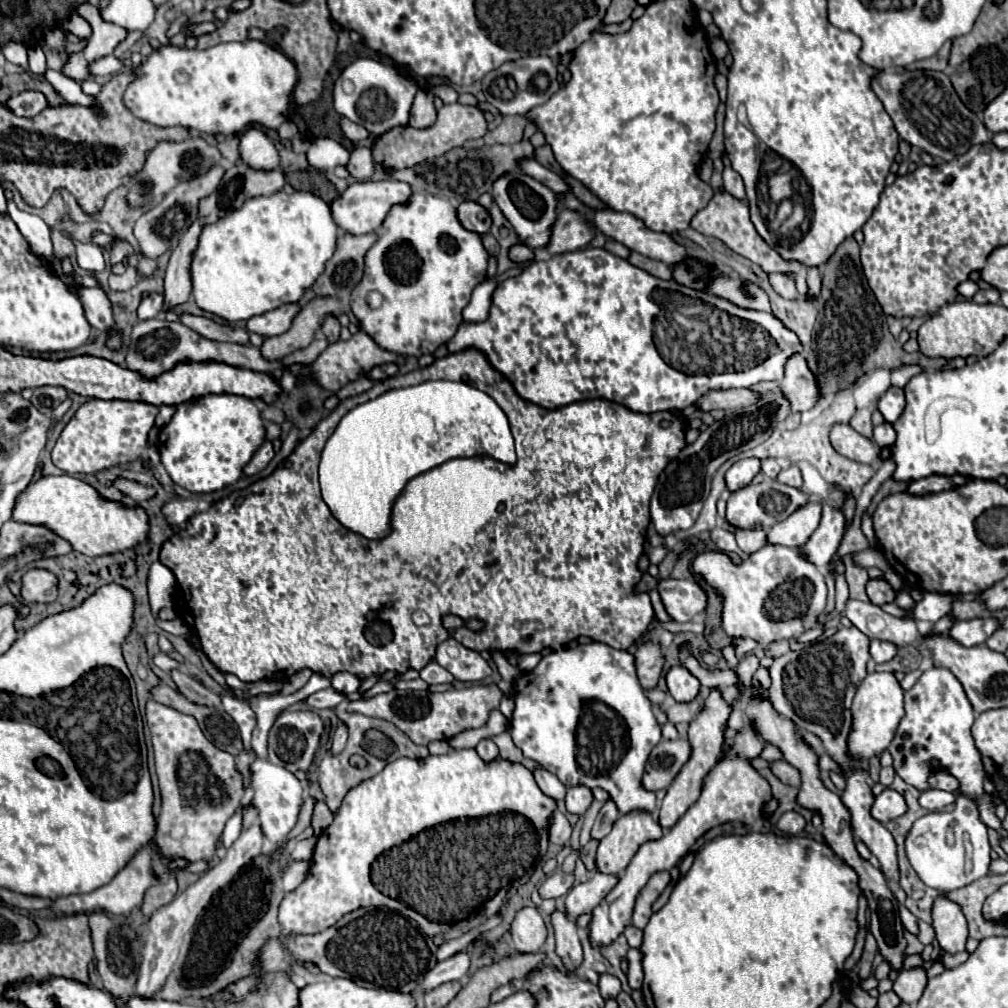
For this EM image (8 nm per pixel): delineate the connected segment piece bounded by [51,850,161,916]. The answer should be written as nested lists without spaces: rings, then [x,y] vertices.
[[[139,850],[137,856],[127,864],[127,868],[123,868],[109,884],[93,890],[93,892],[87,892],[87,894],[75,894],[75,896],[65,896],[65,898],[57,898],[51,906],[51,912],[53,914],[65,914],[65,916],[71,916],[71,914],[79,914],[79,912],[95,912],[95,910],[105,910],[109,914],[129,914],[133,908],[141,906],[143,902],[143,896],[145,896],[145,890],[151,888],[151,886],[157,886],[161,882],[161,878],[157,878],[157,874],[153,874],[153,866],[151,864],[151,858],[149,858],[149,852],[147,850]]]

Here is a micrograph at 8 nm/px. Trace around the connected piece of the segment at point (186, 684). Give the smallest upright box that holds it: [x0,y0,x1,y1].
[171,670,221,708]

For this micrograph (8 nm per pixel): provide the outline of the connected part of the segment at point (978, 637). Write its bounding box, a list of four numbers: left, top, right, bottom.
[949,618,999,646]

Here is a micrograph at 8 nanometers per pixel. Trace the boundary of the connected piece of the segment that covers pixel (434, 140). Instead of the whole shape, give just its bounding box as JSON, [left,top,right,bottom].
[373,102,487,168]

